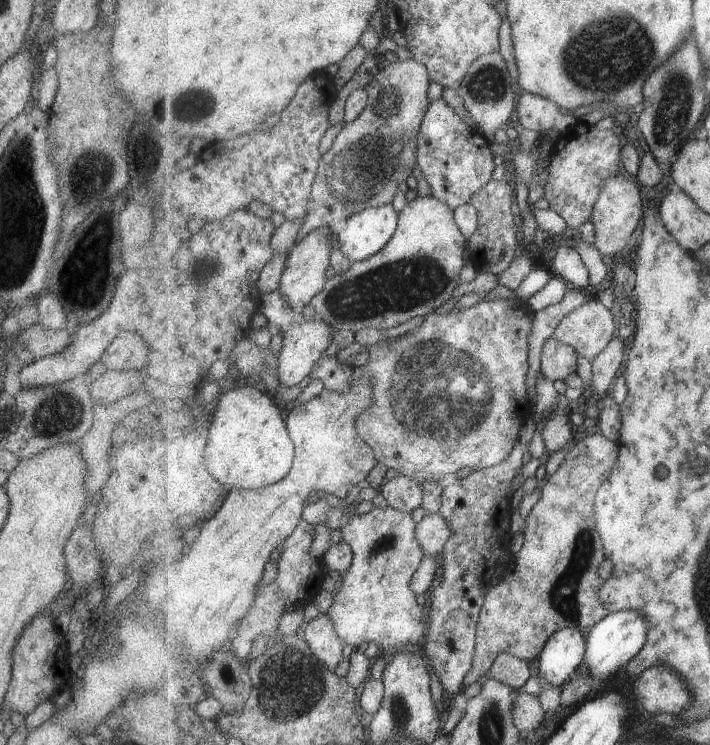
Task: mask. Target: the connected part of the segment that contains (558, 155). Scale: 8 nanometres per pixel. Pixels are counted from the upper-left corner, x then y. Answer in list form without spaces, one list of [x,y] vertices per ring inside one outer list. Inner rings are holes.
[[[580,121],[559,134],[545,175],[545,197],[549,202],[549,209],[565,220],[569,230],[566,240],[569,243],[579,234],[579,226],[591,222],[604,180],[618,177],[623,172],[623,143],[624,137],[616,127],[597,130],[594,125]]]

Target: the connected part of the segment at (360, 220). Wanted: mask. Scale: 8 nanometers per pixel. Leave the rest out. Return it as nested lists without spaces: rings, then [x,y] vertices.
[[[391,204],[350,216],[345,229],[337,235],[341,250],[352,262],[364,261],[377,254],[398,230],[399,217]]]

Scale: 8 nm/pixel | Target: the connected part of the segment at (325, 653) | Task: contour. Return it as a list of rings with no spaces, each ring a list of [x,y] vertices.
[[[319,615],[305,626],[303,634],[316,657],[332,671],[343,660],[344,640],[337,634],[334,620],[329,615]]]

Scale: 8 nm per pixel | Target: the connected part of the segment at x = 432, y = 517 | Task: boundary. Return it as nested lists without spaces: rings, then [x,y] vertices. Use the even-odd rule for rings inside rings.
[[[428,513],[418,522],[416,539],[425,555],[440,557],[452,534],[441,513]]]

